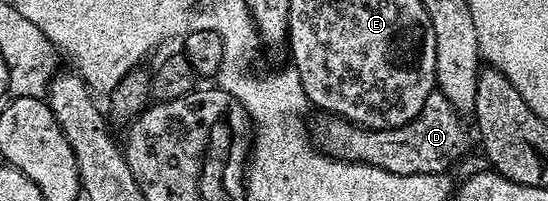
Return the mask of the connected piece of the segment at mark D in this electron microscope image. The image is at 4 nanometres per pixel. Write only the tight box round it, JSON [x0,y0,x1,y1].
[312,90,470,176]

